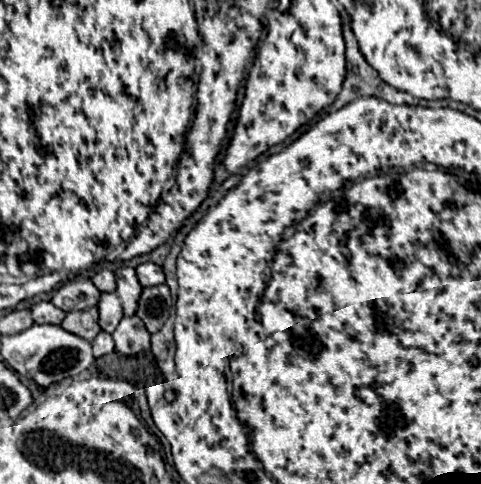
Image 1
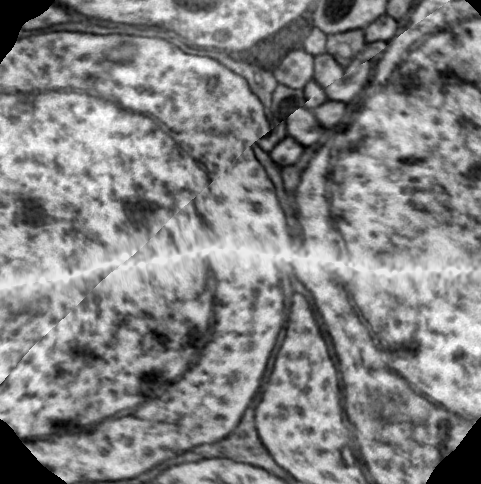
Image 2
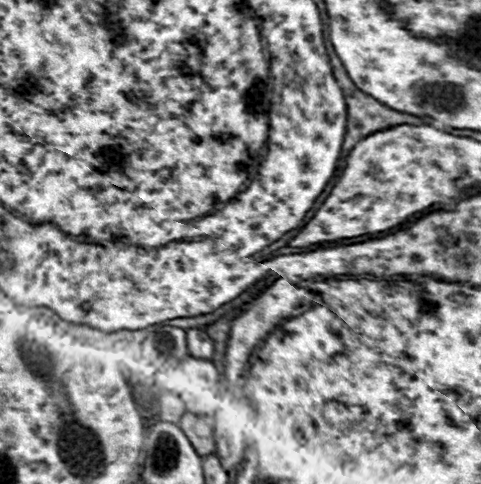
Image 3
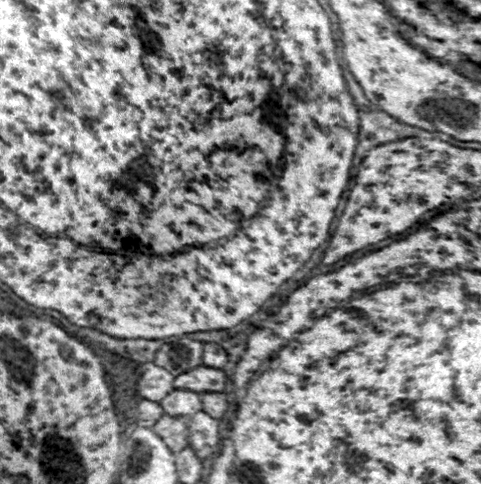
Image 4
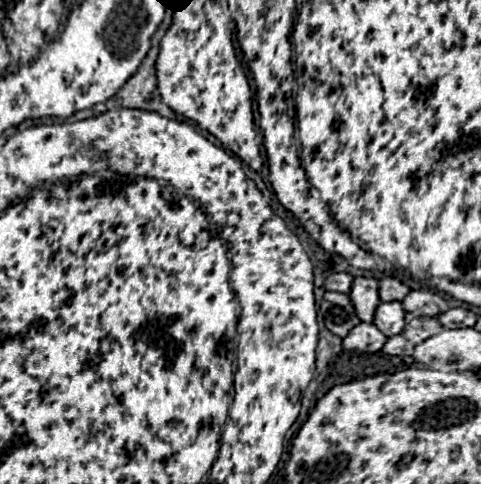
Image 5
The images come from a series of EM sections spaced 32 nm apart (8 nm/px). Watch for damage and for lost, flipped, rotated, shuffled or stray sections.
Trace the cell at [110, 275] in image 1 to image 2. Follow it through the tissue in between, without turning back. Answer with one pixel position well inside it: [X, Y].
[329, 114]

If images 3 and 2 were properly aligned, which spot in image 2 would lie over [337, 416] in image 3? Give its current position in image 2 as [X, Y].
[429, 200]

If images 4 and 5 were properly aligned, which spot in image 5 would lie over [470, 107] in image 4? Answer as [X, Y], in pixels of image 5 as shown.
[120, 2]

